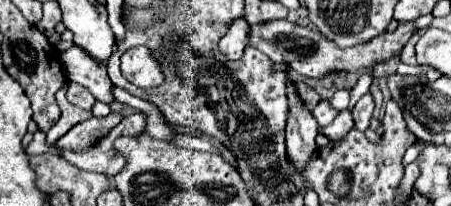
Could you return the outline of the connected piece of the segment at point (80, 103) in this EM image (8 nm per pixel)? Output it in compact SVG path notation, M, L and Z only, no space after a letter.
M70 83L68 89L66 89L66 99L76 105L76 107L82 107L82 109L90 109L94 105L94 97L90 91L86 91L86 87L78 85L78 83Z

